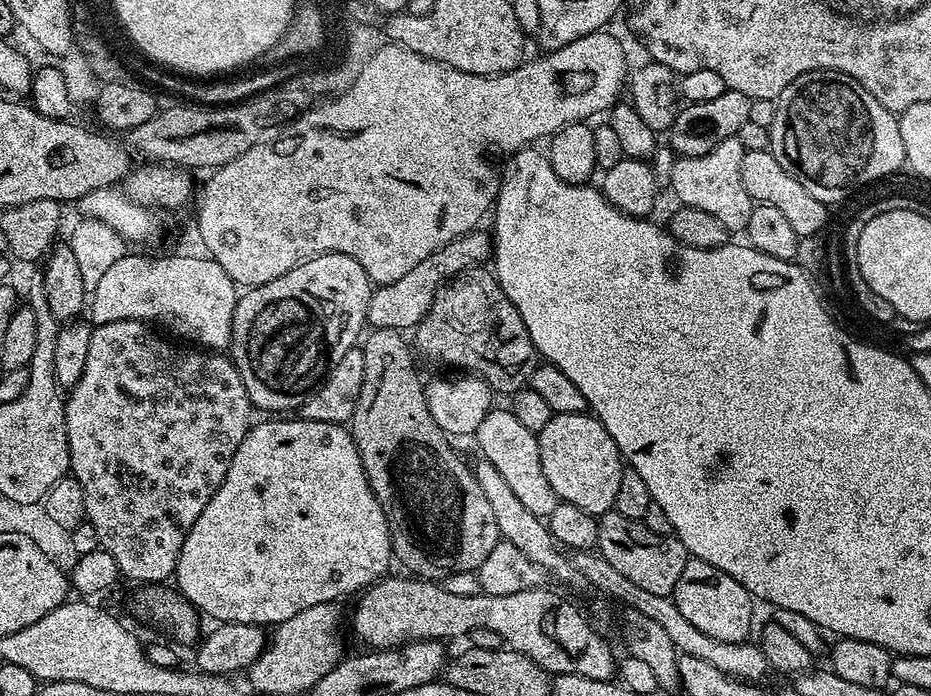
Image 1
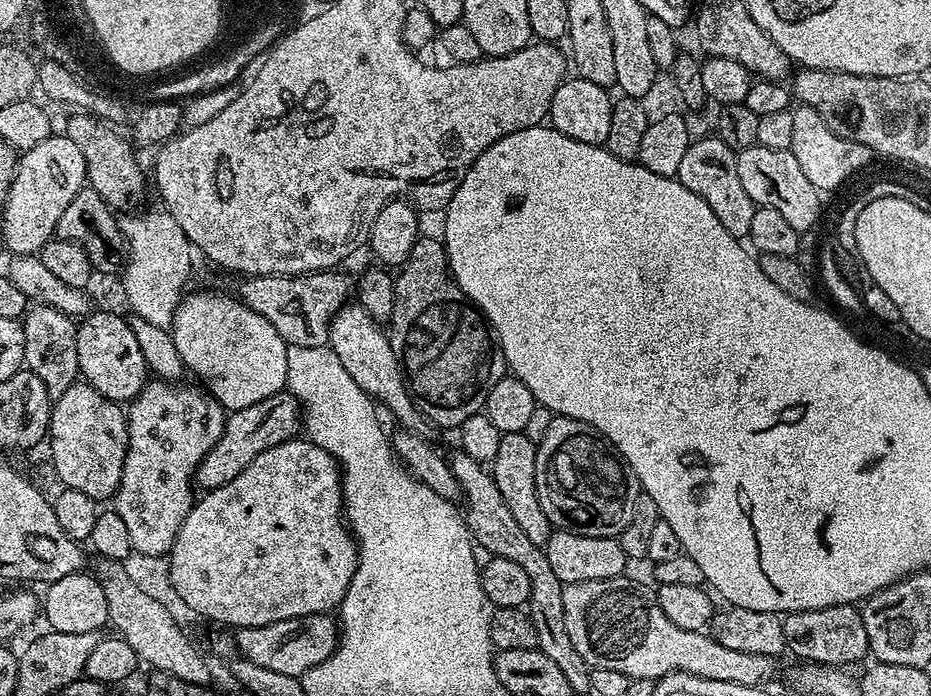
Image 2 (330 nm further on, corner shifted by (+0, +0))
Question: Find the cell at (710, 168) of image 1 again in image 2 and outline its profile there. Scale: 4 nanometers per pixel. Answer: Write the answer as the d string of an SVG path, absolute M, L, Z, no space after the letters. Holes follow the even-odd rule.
M712 134L693 139L682 157L675 177L682 182L682 186L686 186L686 190L694 190L694 194L698 194L698 198L702 198L702 202L706 202L706 206L714 210L718 222L722 222L722 226L731 236L747 237L758 205L742 187L742 181L738 179L736 153L730 146L726 146L726 142Z

